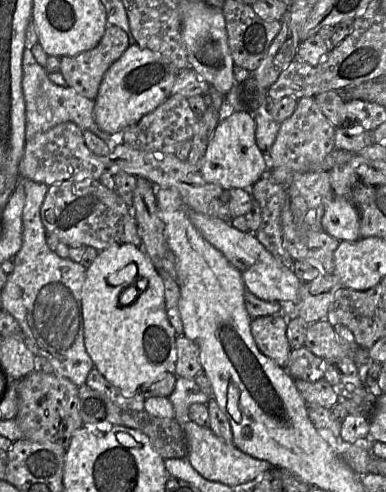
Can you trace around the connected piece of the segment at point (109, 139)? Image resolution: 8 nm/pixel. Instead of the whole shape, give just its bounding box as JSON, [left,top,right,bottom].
[22,48,120,152]

